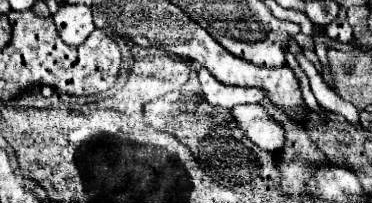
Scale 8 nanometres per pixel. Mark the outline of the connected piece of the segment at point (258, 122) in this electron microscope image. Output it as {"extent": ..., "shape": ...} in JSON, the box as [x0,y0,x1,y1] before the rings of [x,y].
{"extent":[230,105,284,153],"shape":[[[236,105],[230,109],[230,115],[242,129],[244,137],[248,137],[260,149],[274,153],[276,147],[284,145],[282,127],[268,117],[262,105]]]}

